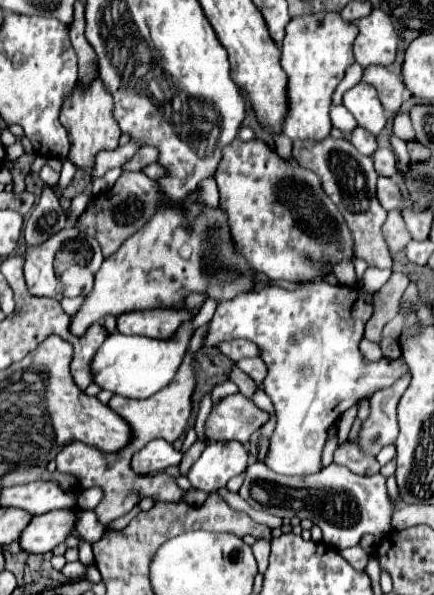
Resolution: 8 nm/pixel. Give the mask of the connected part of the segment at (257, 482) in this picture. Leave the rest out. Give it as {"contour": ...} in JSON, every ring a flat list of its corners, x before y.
{"contour":[[250,464,246,480,238,492,252,508,270,512,280,518,298,516,320,522,324,542,336,550,356,546,364,534,378,538,388,534,392,514,396,510,394,500,386,490,386,478,382,474,358,476,344,466,330,464,322,472,312,476,282,476,272,472,266,464]]}

